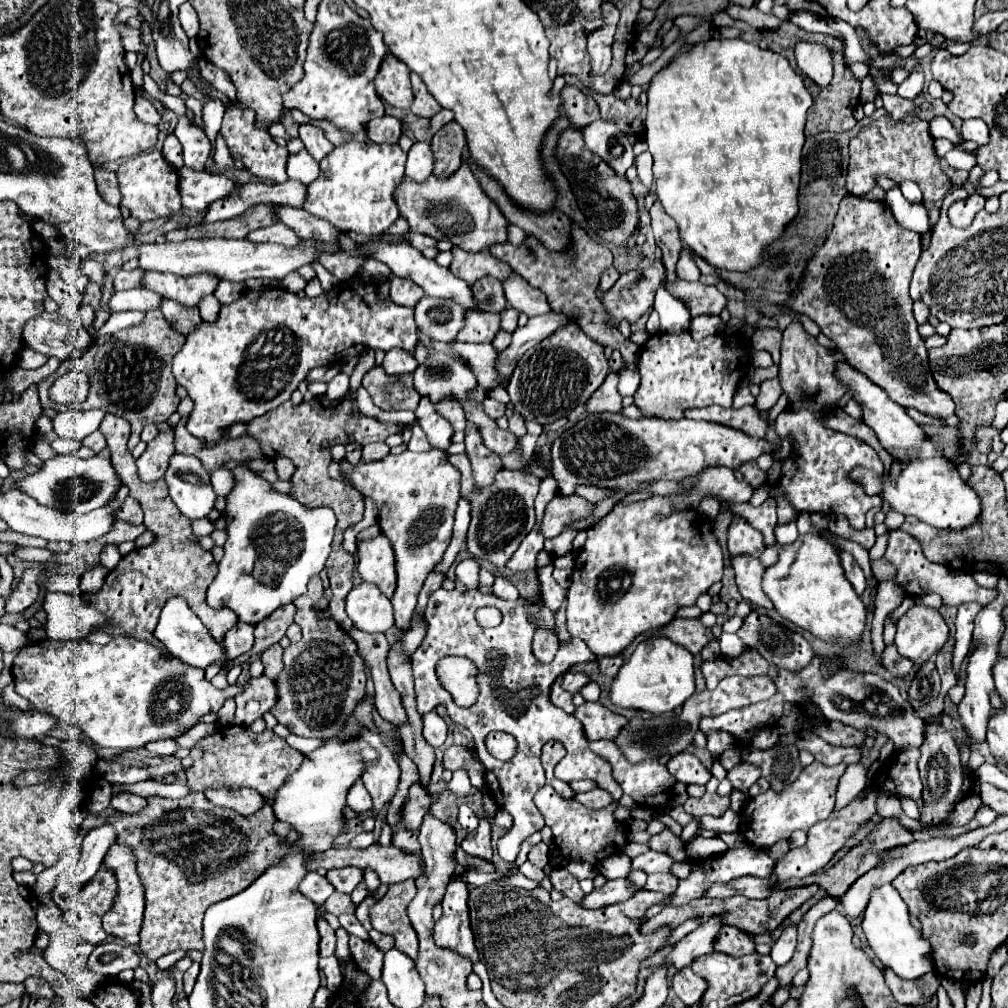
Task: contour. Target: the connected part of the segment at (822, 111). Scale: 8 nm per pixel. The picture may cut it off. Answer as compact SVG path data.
M825 36L825 42L817 42L817 44L827 44L833 50L833 60L835 60L835 78L831 80L829 86L821 88L817 86L813 80L809 80L803 74L805 80L805 88L809 90L809 94L813 96L813 106L807 112L807 124L805 124L805 136L815 136L817 132L843 132L843 130L851 130L857 120L853 118L853 110L859 104L859 90L861 90L861 82L853 76L853 72L847 68L845 60L843 60L843 46L837 38Z

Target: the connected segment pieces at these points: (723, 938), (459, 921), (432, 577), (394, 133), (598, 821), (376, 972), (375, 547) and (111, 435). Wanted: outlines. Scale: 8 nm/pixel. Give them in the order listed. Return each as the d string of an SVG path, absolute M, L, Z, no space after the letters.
M725 926L723 932L719 932L719 940L715 940L717 952L727 952L731 956L745 956L755 952L755 940L749 932L743 932L735 926Z
M455 862L455 872L451 874L441 902L443 916L435 924L435 942L443 948L453 948L455 952L477 962L479 954L469 924L469 884L463 880L465 872L467 870Z
M431 570L431 572L429 572L429 576L427 576L427 580L425 580L425 584L423 584L421 592L419 592L419 602L417 602L415 614L423 614L423 612L425 612L427 598L429 598L435 590L441 588L443 580L445 580L445 574L443 574L443 572L437 572L437 570Z
M393 116L375 118L367 124L367 136L379 144L397 144L401 138L401 122Z
M545 784L535 794L535 804L545 818L545 824L553 830L553 842L565 860L579 860L579 862L587 862L591 866L599 866L605 858L609 858L611 854L621 852L629 846L627 824L617 822L613 816L617 802L613 802L601 810L589 810L583 804L579 804L577 800L561 798L549 784Z
M349 934L349 950L359 966L359 970L367 972L373 980L381 978L381 966L383 966L383 952L375 948L371 940L361 940L355 934Z
M379 534L377 538L361 540L357 544L357 572L365 582L375 584L385 596L393 596L395 590L395 556L391 542Z
M106 413L101 426L101 434L107 440L107 446L111 450L111 462L117 470L119 478L129 486L129 496L133 496L143 512L145 512L145 526L155 534L155 542L145 548L135 548L127 556L121 558L121 562L107 574L105 584L101 590L87 594L79 592L79 598L99 610L107 616L107 624L99 626L95 632L105 632L113 638L117 636L131 636L135 640L143 640L159 650L165 650L163 644L155 638L153 630L159 620L159 608L163 608L165 600L171 596L185 596L191 610L199 616L199 620L205 624L205 628L211 632L213 640L223 642L223 636L227 630L231 630L239 618L231 608L211 608L207 604L207 588L217 576L217 564L213 562L213 556L209 550L203 550L195 544L195 536L191 534L189 518L185 518L175 504L171 504L171 498L167 496L167 488L163 488L163 480L157 480L155 484L141 484L135 476L135 458L127 452L127 438L129 438L129 422L124 418Z

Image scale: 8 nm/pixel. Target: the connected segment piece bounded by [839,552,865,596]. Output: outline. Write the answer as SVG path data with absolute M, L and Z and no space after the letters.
M841 552L840 555L841 566L845 570L845 576L847 580L853 584L855 592L861 596L863 590L865 590L865 576L863 576L863 570L861 566L855 562L855 558L848 552Z

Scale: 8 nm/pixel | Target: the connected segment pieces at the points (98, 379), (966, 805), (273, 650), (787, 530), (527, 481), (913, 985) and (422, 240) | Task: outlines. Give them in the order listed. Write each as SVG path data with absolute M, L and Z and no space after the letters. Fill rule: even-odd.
M159 308L149 310L139 326L125 328L113 336L99 336L95 340L95 344L81 358L61 362L61 366L57 368L55 374L51 374L49 378L45 378L37 384L41 406L61 412L61 404L55 404L49 400L47 380L55 380L59 374L75 368L75 370L83 370L89 374L91 390L89 390L89 398L85 400L85 408L93 408L93 392L154 392L146 406L148 423L166 421L177 410L177 404L179 404L179 398L175 394L177 382L171 376L171 360L173 360L175 352L183 346L183 340L185 340L185 336L181 332L177 332L163 318Z
M973 794L965 796L963 800L957 802L957 808L955 808L951 820L947 820L947 822L951 822L951 824L967 824L969 820L973 820L975 808L977 808L979 804L981 804L981 800L979 800L977 796L973 796Z
M273 644L269 646L263 654L261 654L261 662L265 666L265 676L271 678L271 680L277 680L281 670L283 670L283 660L281 660L281 654L283 654L283 648L279 644Z
M787 522L787 524L777 524L775 526L775 538L777 538L777 542L779 544L789 544L789 542L795 542L797 540L797 536L799 536L799 532L797 532L797 526L795 526L795 522Z
M453 454L449 456L449 462L461 472L461 494L471 500L471 524L467 532L467 550L473 554L473 558L489 560L497 568L503 568L513 552L519 548L519 540L531 532L535 524L535 510L533 500L539 492L541 478L527 476L519 470L499 470L499 476L495 476L495 482L491 488L483 488L483 492L475 492L475 482L471 476L471 464L465 454Z
M883 968L883 972L885 972L885 982L887 982L889 990L893 992L895 1000L899 1004L911 1004L911 1006L921 1006L925 1000L929 1000L935 994L935 990L943 978L935 970L923 974L917 980L899 978L895 972L891 972L891 968Z
M411 232L411 236L409 236L409 242L411 242L411 246L417 248L417 250L425 250L425 248L429 248L429 246L437 246L437 240L435 240L435 238L429 238L429 236L423 236L423 234L413 234L413 232Z

